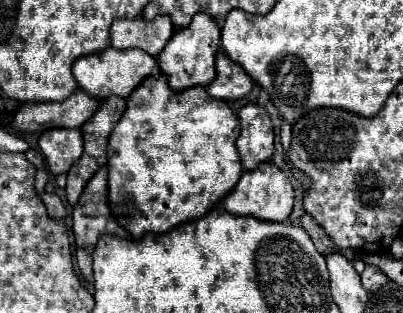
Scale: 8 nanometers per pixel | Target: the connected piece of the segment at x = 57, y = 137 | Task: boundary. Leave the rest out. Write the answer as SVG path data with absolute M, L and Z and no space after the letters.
M49 129L41 135L39 147L53 175L67 173L83 153L83 137L79 129Z

